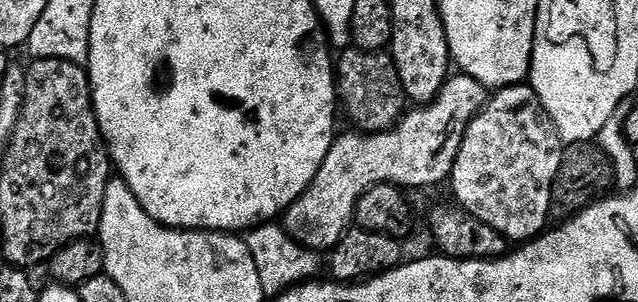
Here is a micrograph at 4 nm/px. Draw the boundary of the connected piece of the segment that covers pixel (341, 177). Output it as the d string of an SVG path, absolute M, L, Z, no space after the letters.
M455 73L447 78L434 101L408 110L391 130L371 134L340 134L332 143L329 153L325 153L325 161L321 161L321 169L317 169L317 177L313 177L309 189L305 189L305 193L301 193L301 197L297 197L297 201L293 201L293 205L289 205L287 210L282 212L281 226L303 247L316 253L327 253L352 230L357 201L361 201L361 197L373 185L393 183L396 187L412 189L411 187L435 187L438 183L446 184L457 161L461 141L465 141L469 125L487 104L488 98L488 88L483 87L473 77Z

